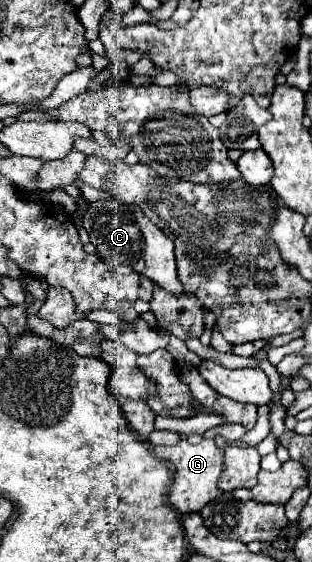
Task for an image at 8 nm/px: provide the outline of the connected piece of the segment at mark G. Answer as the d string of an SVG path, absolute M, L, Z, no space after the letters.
M203 438L199 444L189 444L187 440L181 440L175 446L157 446L155 454L161 460L167 460L173 464L173 484L167 494L169 506L173 506L179 514L191 514L199 512L207 502L221 496L221 490L217 488L219 474L223 472L223 452L215 446L213 440Z

